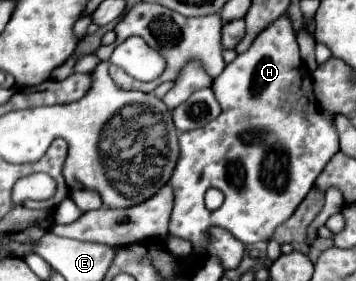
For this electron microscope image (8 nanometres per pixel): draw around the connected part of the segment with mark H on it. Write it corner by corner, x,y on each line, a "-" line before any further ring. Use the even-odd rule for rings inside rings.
288,16
278,18
272,26
260,32
250,50
236,56
236,60
228,64
220,74
220,82
218,78
214,80
212,88
222,106
222,114
208,122
204,128
180,134
180,158
168,182
174,188
174,210
170,216
168,236
192,242
188,264
196,264
196,258
206,254
212,226
228,230
246,246
260,240
270,240
276,226
292,216
296,206
312,190
314,180
324,170
328,160
340,150
336,126
322,114
316,102
312,76
304,66
296,42
296,32
-
208,188
220,188
224,192
224,204
214,212
204,206
204,192

